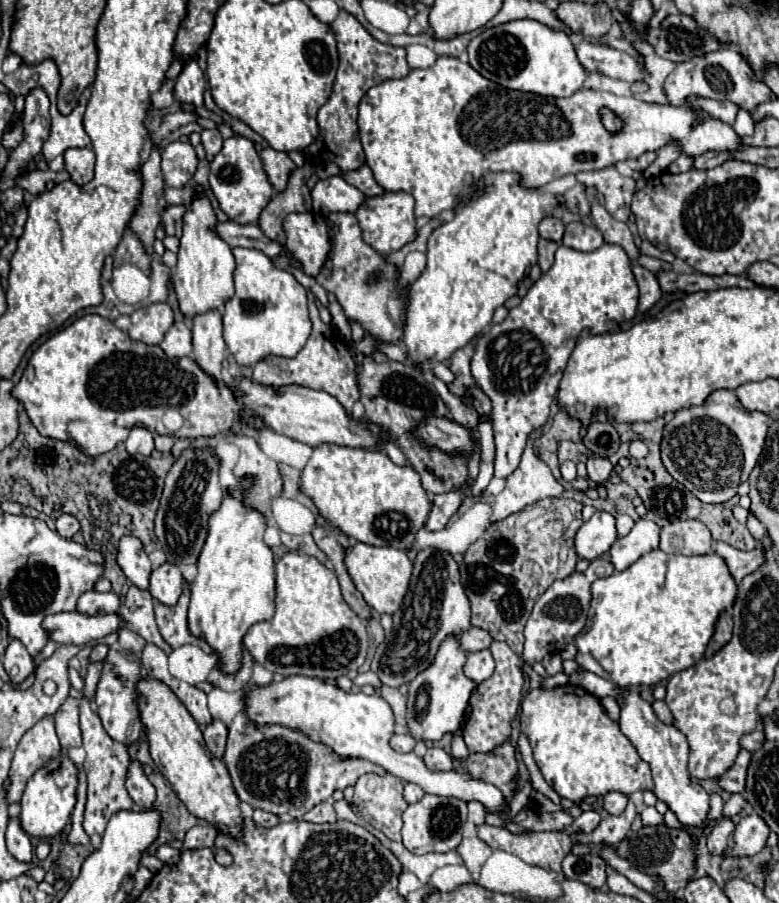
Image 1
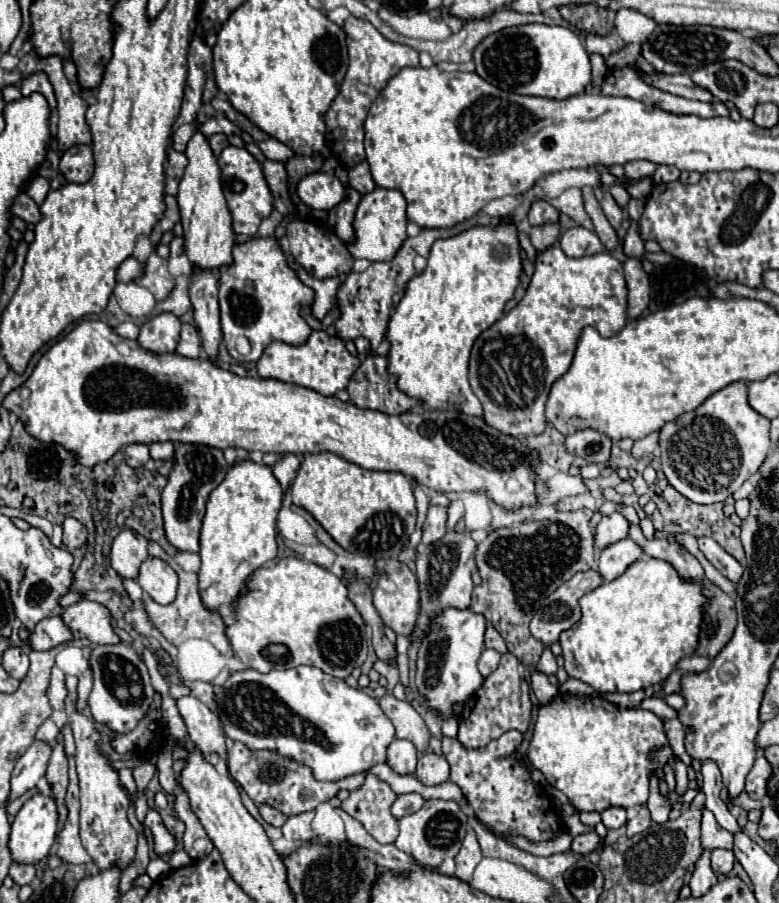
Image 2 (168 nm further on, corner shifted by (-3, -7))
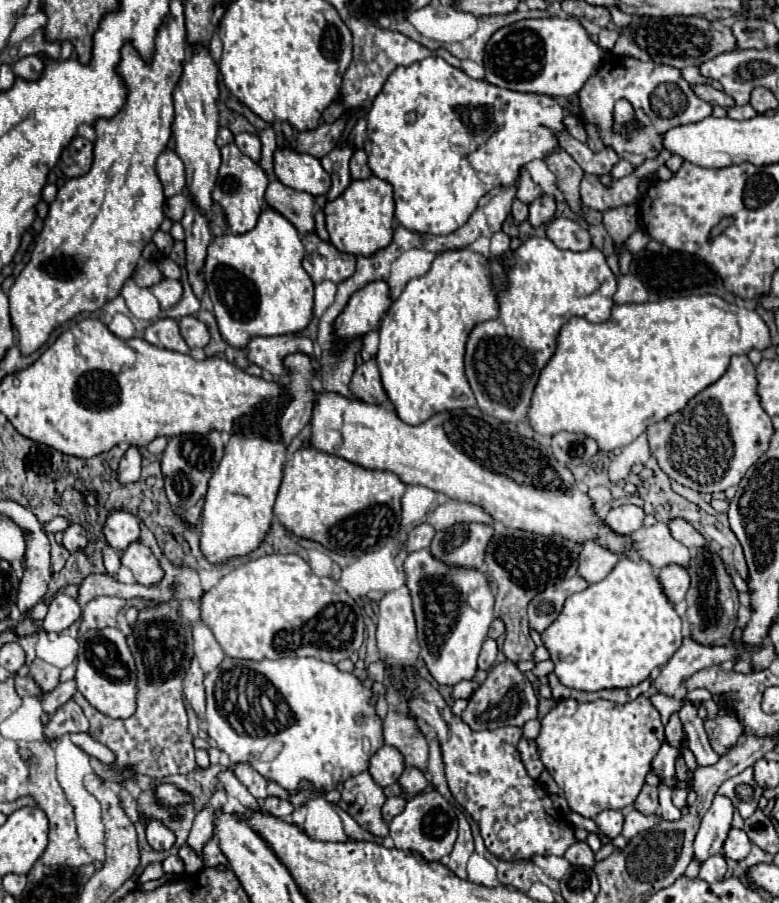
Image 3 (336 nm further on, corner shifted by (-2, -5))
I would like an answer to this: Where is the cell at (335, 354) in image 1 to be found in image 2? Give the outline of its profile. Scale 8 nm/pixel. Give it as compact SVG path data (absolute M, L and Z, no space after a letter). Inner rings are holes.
M313 331L303 345L287 345L281 341L273 341L271 345L267 345L267 349L257 361L259 377L271 377L283 383L295 383L323 395L335 395L337 391L345 389L357 367L359 359L345 349L343 341L327 335L325 331Z

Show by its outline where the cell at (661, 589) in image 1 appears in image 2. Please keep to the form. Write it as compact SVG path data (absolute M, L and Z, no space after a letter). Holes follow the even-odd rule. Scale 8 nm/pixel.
M653 557L637 559L625 569L623 575L599 585L579 599L581 619L559 637L567 675L589 683L599 693L631 693L661 683L671 675L681 657L695 653L699 643L701 609L705 601L701 583L681 579L667 561Z

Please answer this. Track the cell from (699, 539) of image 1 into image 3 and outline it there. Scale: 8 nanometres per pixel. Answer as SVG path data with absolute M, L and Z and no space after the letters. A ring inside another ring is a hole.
M666 565L660 569L660 583L672 603L680 603L690 587L690 573L682 565Z

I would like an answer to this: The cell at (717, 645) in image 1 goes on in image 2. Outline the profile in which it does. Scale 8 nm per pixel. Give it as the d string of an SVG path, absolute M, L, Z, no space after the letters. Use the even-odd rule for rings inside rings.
M703 579L701 587L703 587L701 593L707 597L707 605L703 605L697 655L705 655L713 659L733 637L737 625L735 601L709 579Z

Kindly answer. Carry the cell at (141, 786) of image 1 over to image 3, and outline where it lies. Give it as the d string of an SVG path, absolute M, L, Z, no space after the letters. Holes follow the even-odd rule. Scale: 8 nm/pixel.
M152 819L146 827L146 839L154 851L168 851L176 843L176 835L162 821Z

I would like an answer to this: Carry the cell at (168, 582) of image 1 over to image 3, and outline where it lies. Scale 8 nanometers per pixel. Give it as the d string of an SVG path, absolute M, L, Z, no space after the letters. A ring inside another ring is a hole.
M132 543L122 553L122 565L128 567L128 569L132 569L136 581L142 583L142 585L146 585L146 587L158 585L162 581L162 577L164 577L164 571L160 567L160 561L142 543Z

